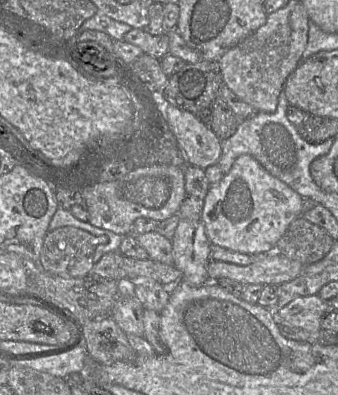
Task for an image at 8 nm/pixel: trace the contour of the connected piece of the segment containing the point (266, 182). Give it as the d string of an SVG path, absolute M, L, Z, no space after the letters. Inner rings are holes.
M243 154L219 183L210 186L201 220L211 244L246 254L273 252L290 224L302 215L302 202L290 186L270 174L253 156Z

